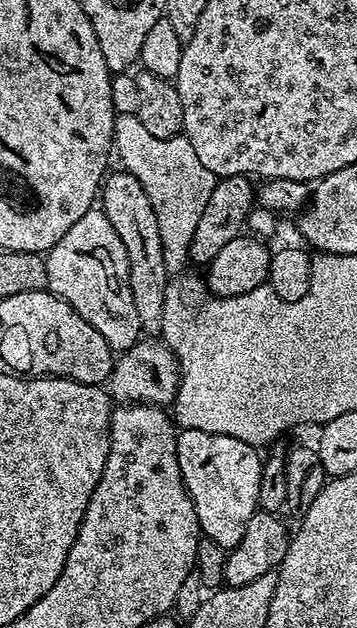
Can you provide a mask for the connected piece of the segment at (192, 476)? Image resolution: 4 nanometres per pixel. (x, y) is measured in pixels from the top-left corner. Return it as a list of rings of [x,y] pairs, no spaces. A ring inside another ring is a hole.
[[[183,429],[176,437],[178,469],[184,478],[184,487],[192,498],[194,513],[198,517],[203,538],[212,539],[219,547],[231,549],[242,541],[250,517],[258,510],[260,501],[260,478],[264,472],[262,455],[257,448],[222,433],[202,433],[202,429]]]

